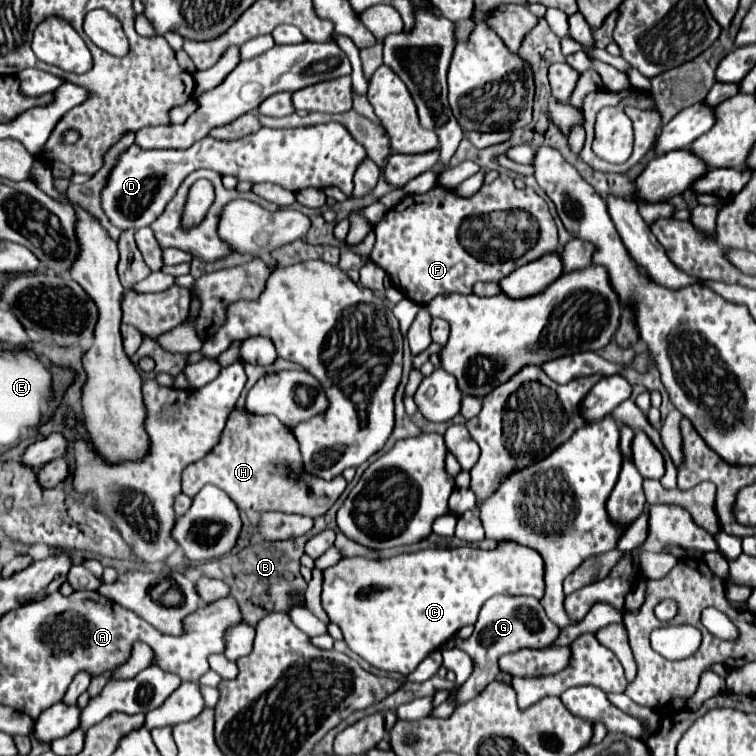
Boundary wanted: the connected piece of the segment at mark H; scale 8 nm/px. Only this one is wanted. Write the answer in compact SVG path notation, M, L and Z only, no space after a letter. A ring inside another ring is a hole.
M233 408L219 444L205 458L189 464L183 470L183 494L189 498L193 498L205 484L215 484L225 490L245 514L277 510L317 518L333 506L333 502L345 490L347 480L343 476L321 480L319 476L307 472L297 438L293 436L291 428L287 428L275 416Z

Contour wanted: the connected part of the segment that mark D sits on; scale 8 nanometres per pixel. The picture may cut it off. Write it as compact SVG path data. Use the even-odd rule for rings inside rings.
M339 122L289 130L261 128L259 132L233 142L205 136L187 150L145 150L133 144L113 166L105 188L101 190L101 208L109 222L119 230L139 230L149 226L165 210L165 204L173 198L173 192L179 188L181 180L197 168L209 168L221 176L235 176L237 180L271 182L291 192L309 186L325 188L333 184L341 188L347 198L351 198L353 174L365 156L365 148L355 142Z

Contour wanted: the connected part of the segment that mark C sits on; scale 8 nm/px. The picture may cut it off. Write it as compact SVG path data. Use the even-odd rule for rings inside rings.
M497 542L497 548L493 550L481 550L481 548L471 548L471 546L459 546L459 548L433 548L433 550L419 550L419 552L411 552L411 554L399 554L399 556L393 556L393 558L387 558L387 560L367 560L367 558L341 558L335 566L323 570L323 592L321 592L321 598L323 598L323 608L325 612L329 614L331 622L337 624L341 630L343 630L343 636L345 636L345 642L347 646L359 654L363 660L367 660L371 666L379 668L379 670L385 670L385 672L397 672L397 674L403 674L403 676L409 676L417 666L419 662L431 654L433 650L439 650L449 638L453 638L457 634L457 630L465 624L475 624L477 620L477 614L481 610L481 606L495 594L509 594L509 596L519 596L519 594L527 594L527 596L537 596L541 598L543 596L543 590L545 590L545 584L543 584L543 558L537 550L533 548L527 548L523 544L517 544L517 542Z

